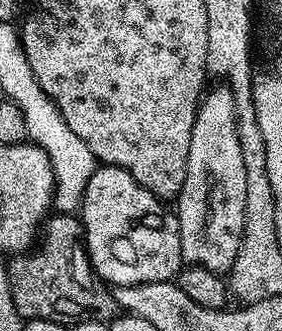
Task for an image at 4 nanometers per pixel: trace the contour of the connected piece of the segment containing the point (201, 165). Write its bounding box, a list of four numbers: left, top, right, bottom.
[176,84,246,274]

